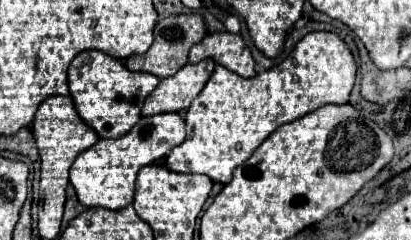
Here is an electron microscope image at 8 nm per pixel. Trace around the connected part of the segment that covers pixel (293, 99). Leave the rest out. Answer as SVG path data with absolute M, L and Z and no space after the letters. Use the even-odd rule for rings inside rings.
M331 31L305 35L285 61L251 79L243 79L217 65L203 91L187 109L185 121L187 127L193 127L191 137L171 149L167 167L177 173L203 173L213 181L229 183L233 169L245 163L279 125L295 121L327 103L347 103L355 85L355 73L357 67L349 47Z

